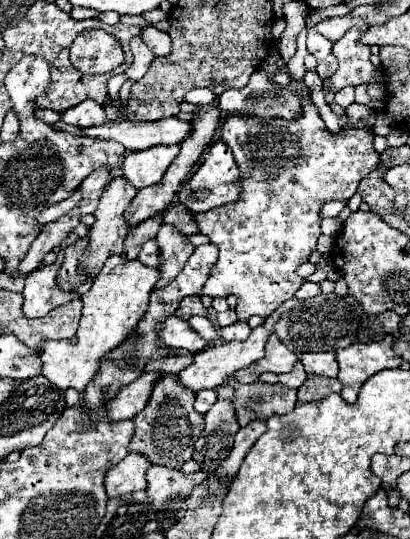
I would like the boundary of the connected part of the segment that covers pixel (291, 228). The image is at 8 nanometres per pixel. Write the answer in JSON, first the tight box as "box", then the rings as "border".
{"box":[197,91,381,321],"border":[[[305,91],[303,99],[303,115],[297,121],[285,119],[253,119],[253,117],[229,117],[223,127],[223,143],[233,151],[235,161],[245,175],[241,199],[231,205],[213,207],[209,211],[197,213],[197,225],[203,235],[211,239],[219,247],[219,261],[211,269],[211,277],[207,279],[201,295],[211,297],[237,297],[236,314],[238,320],[247,321],[253,315],[267,317],[271,315],[283,301],[291,299],[305,279],[301,279],[295,269],[301,263],[309,261],[309,255],[317,247],[317,239],[321,235],[321,207],[327,201],[335,199],[351,199],[357,193],[359,181],[365,179],[373,169],[381,169],[381,157],[373,147],[373,133],[370,129],[355,129],[335,135],[331,133],[323,119],[319,117],[317,107],[311,101],[311,93]]]}

